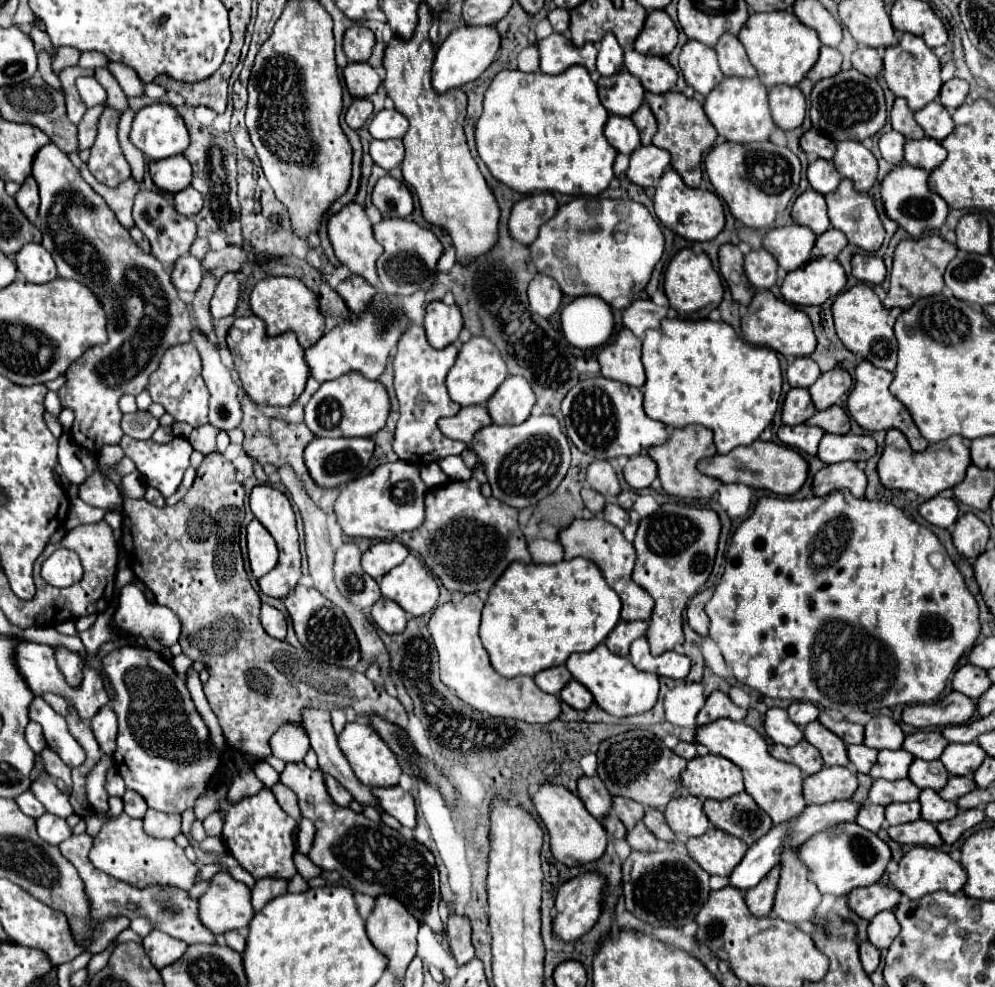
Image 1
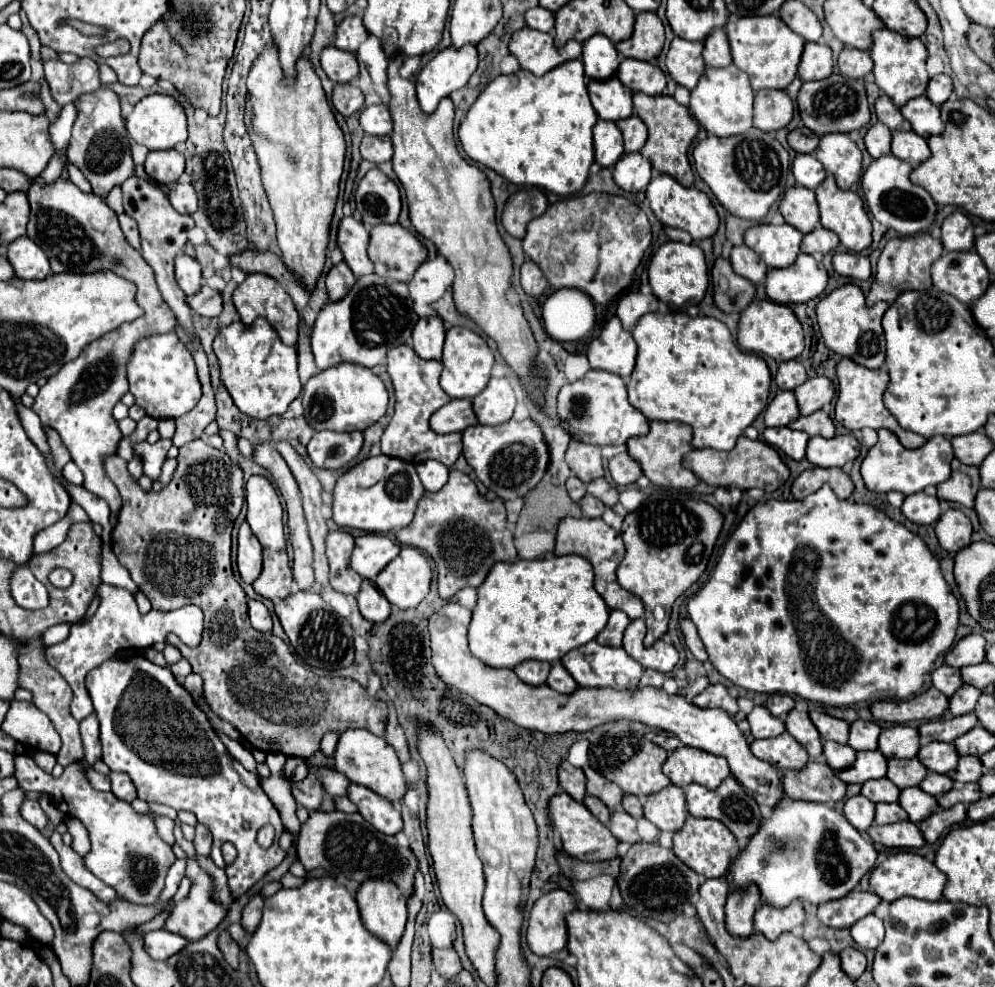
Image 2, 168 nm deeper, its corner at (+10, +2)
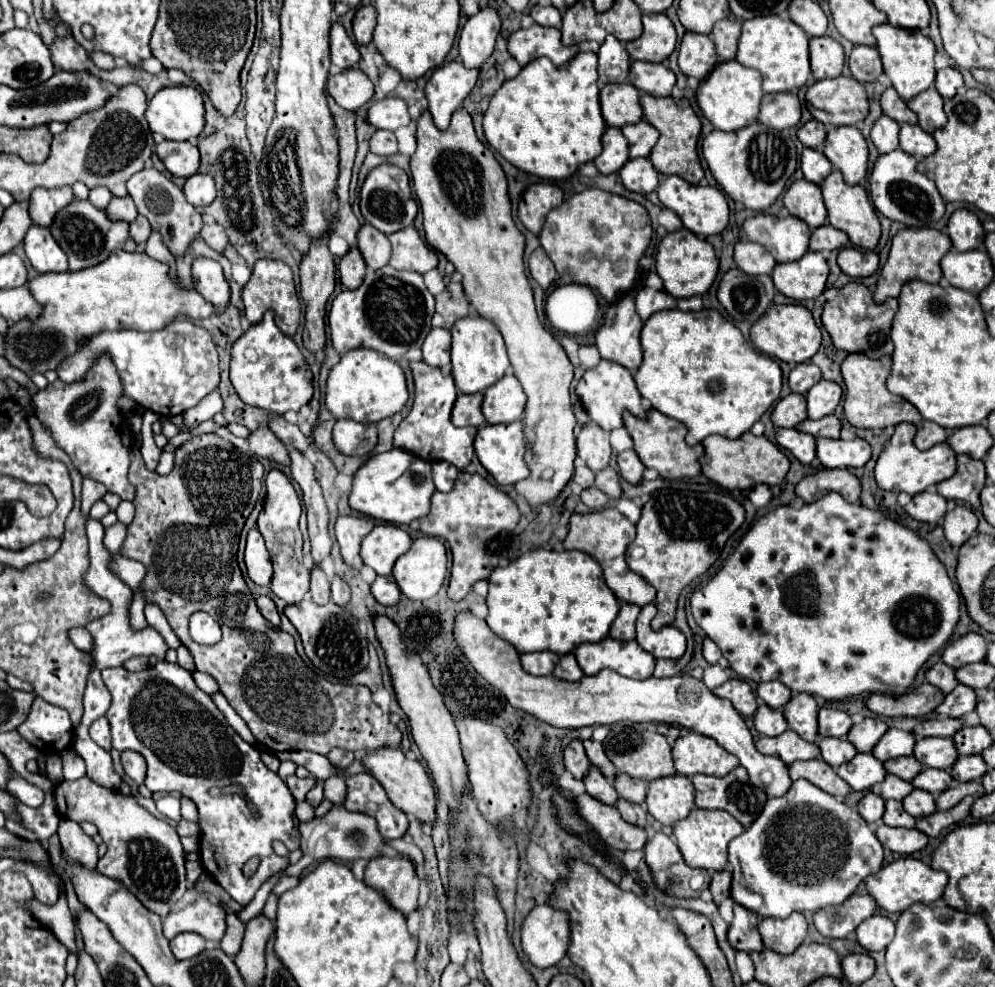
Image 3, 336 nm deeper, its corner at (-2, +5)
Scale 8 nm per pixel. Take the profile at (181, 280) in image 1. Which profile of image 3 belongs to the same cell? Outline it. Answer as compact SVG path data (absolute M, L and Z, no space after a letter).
M197 258L193 262L193 284L195 290L215 306L217 314L227 310L231 292L219 262L209 258Z

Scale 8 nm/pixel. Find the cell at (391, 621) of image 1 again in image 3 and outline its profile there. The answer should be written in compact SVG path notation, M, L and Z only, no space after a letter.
M377 576L375 582L371 584L371 592L377 598L377 602L381 602L385 606L393 606L401 596L393 576Z

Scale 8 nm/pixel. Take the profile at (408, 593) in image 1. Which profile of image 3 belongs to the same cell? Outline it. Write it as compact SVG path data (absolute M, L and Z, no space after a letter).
M419 536L413 546L397 558L393 566L393 578L401 592L411 600L433 598L447 572L447 550L441 540L431 536Z

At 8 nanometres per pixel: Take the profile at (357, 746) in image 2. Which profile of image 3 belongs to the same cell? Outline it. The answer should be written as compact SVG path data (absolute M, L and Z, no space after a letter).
M381 748L381 750L367 754L363 758L363 764L379 780L379 784L383 784L389 800L399 810L403 810L405 814L413 814L421 824L431 824L431 826L435 824L435 820L437 820L437 816L435 816L435 802L437 802L435 788L433 788L431 778L427 776L425 768L419 762L407 760L399 748Z

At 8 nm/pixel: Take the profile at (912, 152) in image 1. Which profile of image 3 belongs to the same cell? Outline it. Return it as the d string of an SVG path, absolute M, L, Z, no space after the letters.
M903 124L899 130L899 142L901 142L901 150L905 150L907 154L911 154L919 160L925 156L931 156L935 152L933 136L925 130L921 130L921 126L917 126L917 124Z

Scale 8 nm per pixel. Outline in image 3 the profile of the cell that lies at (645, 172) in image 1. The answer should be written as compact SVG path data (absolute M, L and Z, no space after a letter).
M649 158L627 160L625 166L621 168L619 176L627 190L639 192L639 194L649 194L659 184L659 172L653 168Z

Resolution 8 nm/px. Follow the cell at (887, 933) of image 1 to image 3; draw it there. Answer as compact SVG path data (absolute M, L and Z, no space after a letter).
M871 916L855 930L855 940L865 950L885 950L895 936L895 924L887 916Z

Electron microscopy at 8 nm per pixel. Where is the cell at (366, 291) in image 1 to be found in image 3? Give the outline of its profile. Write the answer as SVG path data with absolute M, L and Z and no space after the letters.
M359 248L349 250L341 258L341 262L339 262L339 276L341 276L343 286L347 286L351 290L357 288L357 286L361 286L361 280L365 276L365 260L363 260Z

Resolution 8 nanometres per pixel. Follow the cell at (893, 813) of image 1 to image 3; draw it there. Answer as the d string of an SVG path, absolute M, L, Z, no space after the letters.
M887 800L885 802L885 814L883 822L887 826L901 826L901 828L915 828L915 818L909 816L903 810L903 804L899 800Z

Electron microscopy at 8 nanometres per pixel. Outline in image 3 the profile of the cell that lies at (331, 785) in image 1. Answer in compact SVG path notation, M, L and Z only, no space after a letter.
M287 776L287 786L289 786L289 790L291 790L291 794L293 794L293 798L297 800L297 802L301 802L301 800L305 800L305 794L313 788L313 784L315 784L315 778L305 778L305 780L301 780L301 778L297 778L297 776Z

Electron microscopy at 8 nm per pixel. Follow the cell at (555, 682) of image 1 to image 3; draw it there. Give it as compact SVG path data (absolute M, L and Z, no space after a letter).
M529 652L521 656L521 666L533 676L549 676L557 664L559 656L553 652Z

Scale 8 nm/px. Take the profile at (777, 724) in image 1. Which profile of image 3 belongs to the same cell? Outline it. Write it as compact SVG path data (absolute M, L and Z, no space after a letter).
M763 704L755 712L755 728L759 734L777 736L787 730L787 722L785 722L785 716L781 710L773 710Z

